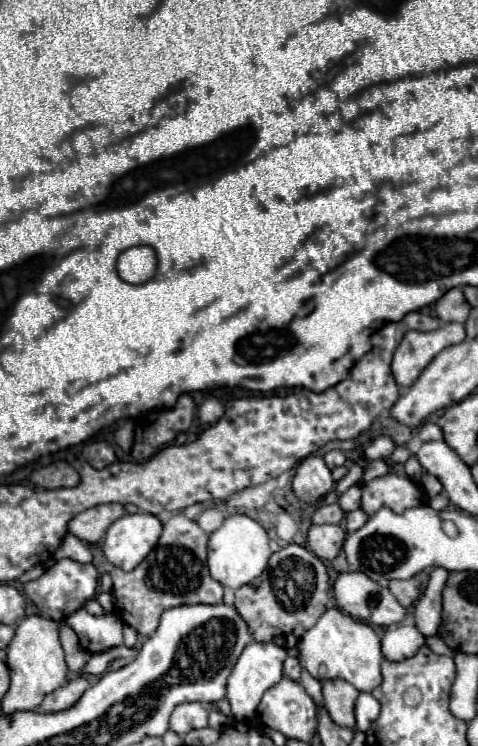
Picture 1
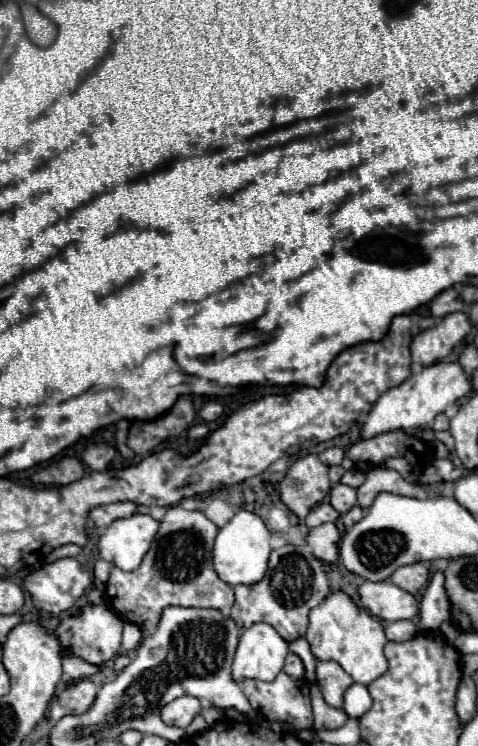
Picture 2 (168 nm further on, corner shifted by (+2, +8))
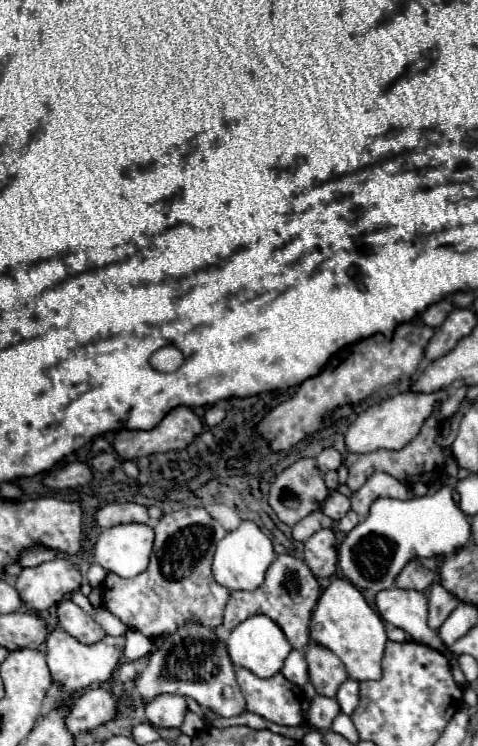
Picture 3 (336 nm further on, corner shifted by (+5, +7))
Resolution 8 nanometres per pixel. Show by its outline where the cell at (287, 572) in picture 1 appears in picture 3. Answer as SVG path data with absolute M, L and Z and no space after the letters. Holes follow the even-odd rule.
M281 553L275 557L271 567L267 569L265 583L261 587L257 587L255 591L231 591L231 599L225 607L223 629L231 631L241 621L253 615L267 615L281 627L281 631L285 633L293 649L305 649L309 643L309 629L307 629L309 619L317 605L319 595L321 595L321 587L317 583L317 577L307 567L307 563L289 553Z

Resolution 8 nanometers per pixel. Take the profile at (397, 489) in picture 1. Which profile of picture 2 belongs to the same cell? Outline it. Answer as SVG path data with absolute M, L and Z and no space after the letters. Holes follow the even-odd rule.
M378 466L366 474L366 482L356 490L358 492L358 506L368 508L372 506L374 498L380 492L390 492L398 496L410 496L410 498L426 498L426 490L420 484L406 482L396 470Z

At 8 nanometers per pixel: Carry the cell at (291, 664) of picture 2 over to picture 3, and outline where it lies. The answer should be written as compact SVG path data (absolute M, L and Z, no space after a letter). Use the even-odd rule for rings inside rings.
M293 649L289 653L289 657L285 659L285 665L281 669L281 673L285 675L285 679L289 679L291 683L295 685L305 685L309 681L309 675L307 675L307 661L305 661L305 655L297 649Z

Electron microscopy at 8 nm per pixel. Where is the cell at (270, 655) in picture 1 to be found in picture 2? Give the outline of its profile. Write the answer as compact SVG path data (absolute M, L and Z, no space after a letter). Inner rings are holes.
M252 624L240 636L232 676L236 682L246 678L274 680L284 666L286 654L288 642L270 624Z

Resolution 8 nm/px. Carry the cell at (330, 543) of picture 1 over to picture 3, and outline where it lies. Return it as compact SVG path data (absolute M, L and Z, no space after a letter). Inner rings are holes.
M331 529L317 531L305 541L305 563L317 577L331 577L337 567L337 539Z

